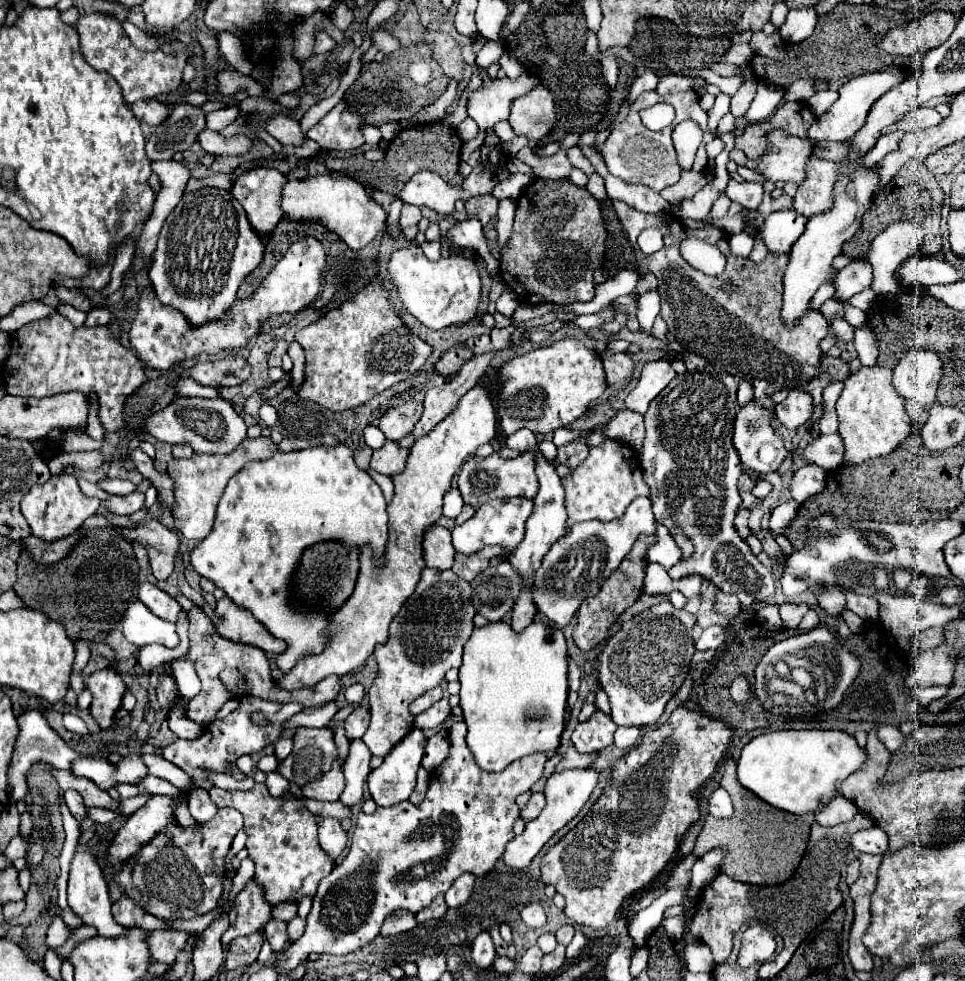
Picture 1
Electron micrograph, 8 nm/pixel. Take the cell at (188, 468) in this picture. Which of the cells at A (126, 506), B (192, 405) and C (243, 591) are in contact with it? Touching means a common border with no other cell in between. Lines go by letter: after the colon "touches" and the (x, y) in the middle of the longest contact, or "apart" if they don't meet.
A: apart
B: touches (221, 454)
C: touches (224, 491)

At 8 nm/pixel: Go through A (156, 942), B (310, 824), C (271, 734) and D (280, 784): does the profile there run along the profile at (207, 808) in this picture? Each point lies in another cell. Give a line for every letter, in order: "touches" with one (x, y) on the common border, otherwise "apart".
A: apart
B: touches (211, 800)
C: touches (201, 788)
D: apart

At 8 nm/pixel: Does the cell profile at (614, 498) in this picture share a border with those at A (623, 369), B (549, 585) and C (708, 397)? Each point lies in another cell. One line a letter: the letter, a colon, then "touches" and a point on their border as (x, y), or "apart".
A: apart
B: touches (613, 518)
C: touches (642, 475)

